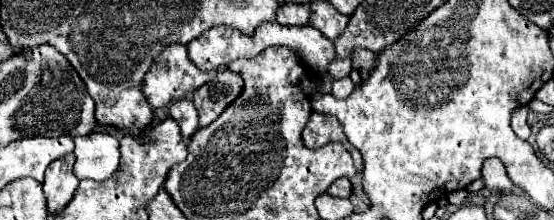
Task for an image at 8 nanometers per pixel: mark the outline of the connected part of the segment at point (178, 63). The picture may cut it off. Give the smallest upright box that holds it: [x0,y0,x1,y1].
[142,43,216,109]

